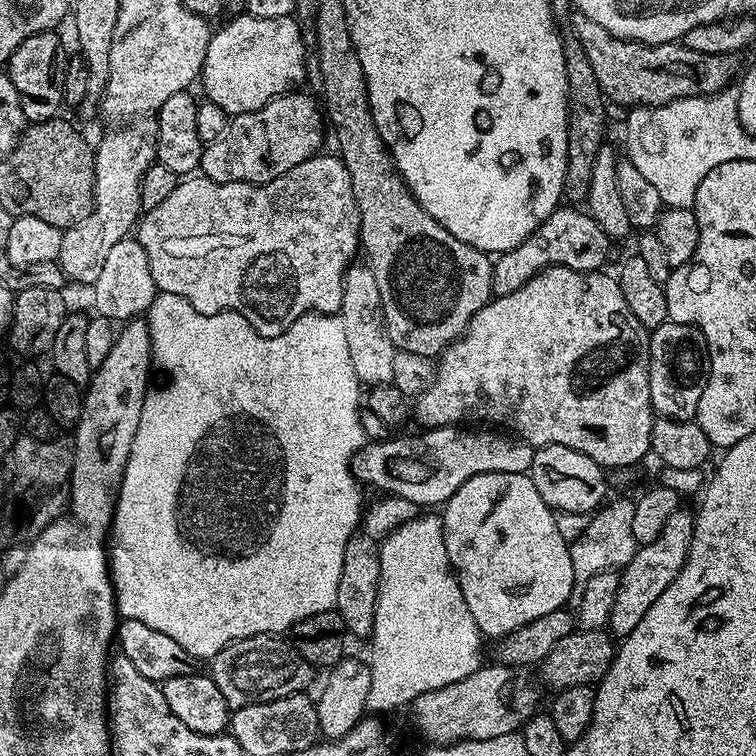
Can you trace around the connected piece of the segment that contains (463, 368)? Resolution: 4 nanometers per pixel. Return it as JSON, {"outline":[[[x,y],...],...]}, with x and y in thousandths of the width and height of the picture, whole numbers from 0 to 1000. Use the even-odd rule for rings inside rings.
{"outline":[[[749,352],[720,354],[696,378],[680,384],[680,389],[652,392],[638,410],[632,410],[622,421],[619,435],[612,444],[589,460],[579,472],[577,497],[571,509],[558,522],[548,529],[548,556],[562,567],[595,566],[614,563],[618,556],[631,556],[635,563],[661,563],[656,561],[673,561],[683,566],[681,575],[705,594],[721,593],[725,587],[754,590],[754,595],[765,595],[775,601],[775,606],[786,606],[795,619],[800,622],[831,622],[853,602],[858,602],[862,591],[862,558],[865,554],[865,526],[860,521],[860,458],[854,452],[853,435],[847,433],[844,421],[833,415],[833,405],[828,405],[828,394],[823,394],[820,372],[813,364],[803,365],[803,358],[766,360],[754,357]]]}

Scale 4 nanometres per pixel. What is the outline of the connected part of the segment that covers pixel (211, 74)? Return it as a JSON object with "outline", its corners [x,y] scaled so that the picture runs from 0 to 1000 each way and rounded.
{"outline":[[[312,19],[306,22],[307,28],[303,32],[296,32],[290,38],[282,41],[278,56],[272,61],[272,77],[270,78],[270,90],[265,95],[263,104],[270,106],[270,122],[279,136],[286,138],[295,148],[302,149],[303,155],[319,153],[327,148],[341,146],[347,140],[352,140],[364,127],[376,127],[380,122],[396,118],[405,106],[405,78],[402,79],[402,48],[397,44],[399,36],[396,25],[386,21],[374,21],[373,24],[336,24],[327,19]]]}

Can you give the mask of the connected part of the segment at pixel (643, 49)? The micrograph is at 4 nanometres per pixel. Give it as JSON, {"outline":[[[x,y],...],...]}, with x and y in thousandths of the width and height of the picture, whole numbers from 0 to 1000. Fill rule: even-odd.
{"outline":[[[762,19],[755,26],[755,46],[770,56],[770,66],[775,66],[775,74],[786,87],[791,114],[808,136],[811,132],[815,138],[831,138],[829,140],[869,143],[873,138],[885,138],[897,130],[939,127],[959,120],[967,112],[963,110],[967,108],[968,99],[970,106],[975,99],[972,73],[923,71],[899,56],[847,58],[841,53],[824,53],[807,45],[807,40],[802,40],[802,34],[792,29],[786,29],[786,24]]]}

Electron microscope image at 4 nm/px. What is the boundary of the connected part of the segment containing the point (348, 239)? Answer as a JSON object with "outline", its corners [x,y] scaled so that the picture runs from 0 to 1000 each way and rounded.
{"outline":[[[419,204],[405,214],[394,214],[389,225],[378,225],[368,235],[351,243],[327,243],[325,241],[283,241],[276,233],[254,230],[239,237],[231,251],[220,261],[220,267],[204,272],[204,278],[190,280],[179,316],[193,331],[198,341],[198,357],[204,362],[204,373],[212,386],[235,389],[262,410],[262,415],[282,418],[290,413],[317,413],[328,423],[328,433],[335,434],[343,444],[366,444],[378,438],[384,430],[406,413],[448,414],[455,393],[455,365],[462,351],[472,343],[471,332],[479,328],[476,313],[476,275],[471,270],[471,258],[466,250],[463,230],[448,205],[429,206]]]}

